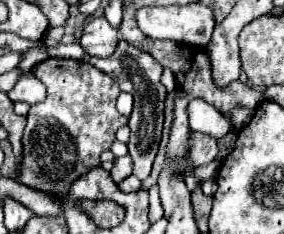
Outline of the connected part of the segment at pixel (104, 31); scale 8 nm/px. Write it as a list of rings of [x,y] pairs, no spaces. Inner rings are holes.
[[[98,17],[86,23],[84,35],[80,37],[80,45],[86,53],[94,57],[110,57],[118,43],[118,29],[114,29],[106,17]]]

